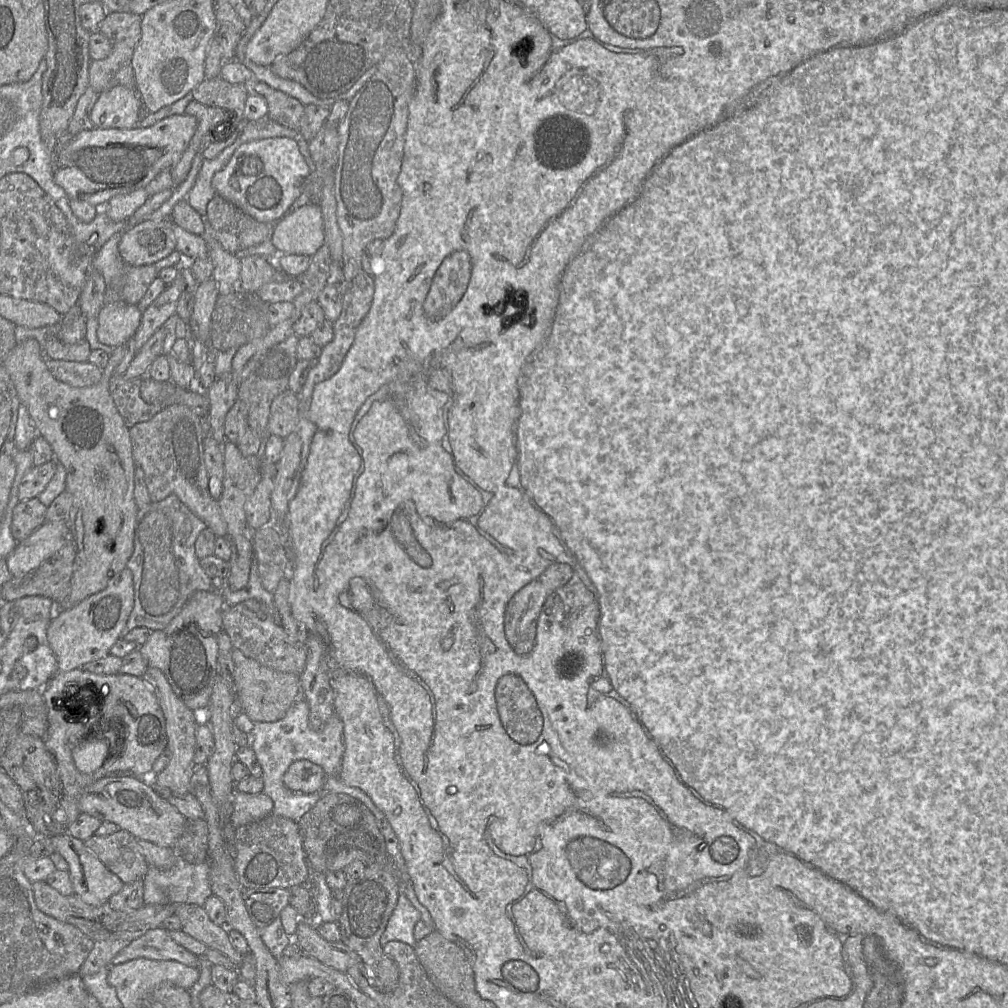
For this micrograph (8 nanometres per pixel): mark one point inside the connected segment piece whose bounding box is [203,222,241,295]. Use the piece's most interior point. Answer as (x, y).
(227, 266)

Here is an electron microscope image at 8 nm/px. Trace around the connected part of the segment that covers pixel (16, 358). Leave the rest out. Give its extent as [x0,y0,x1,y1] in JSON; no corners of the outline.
[1,338,138,610]

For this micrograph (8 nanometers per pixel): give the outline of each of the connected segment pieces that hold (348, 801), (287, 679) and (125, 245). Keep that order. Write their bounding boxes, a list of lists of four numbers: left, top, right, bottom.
[[298,794,388,872],[232,649,301,723],[118,218,176,266]]

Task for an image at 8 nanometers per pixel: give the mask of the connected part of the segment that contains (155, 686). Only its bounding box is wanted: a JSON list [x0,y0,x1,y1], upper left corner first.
[143,666,201,795]

